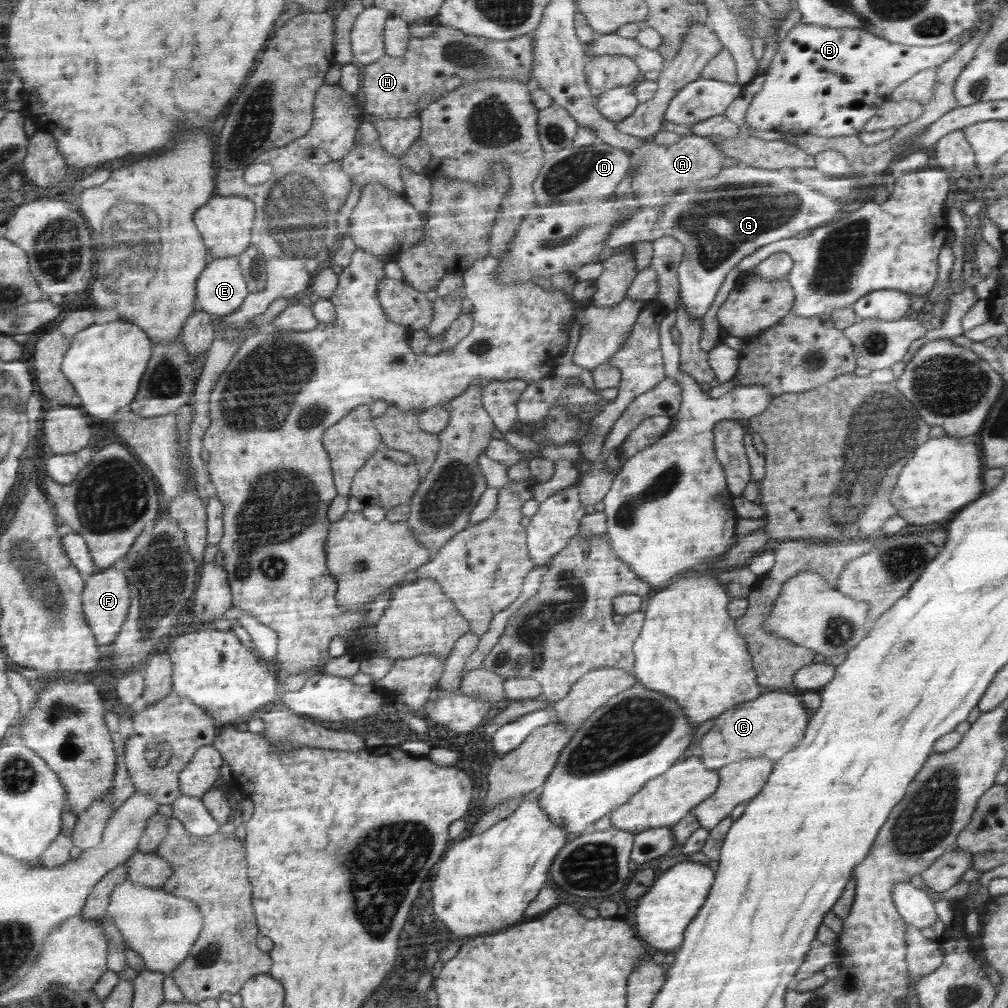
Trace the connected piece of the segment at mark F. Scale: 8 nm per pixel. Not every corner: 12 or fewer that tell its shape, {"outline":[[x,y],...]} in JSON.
{"outline":[[116,566],[87,580],[85,612],[100,645],[129,620],[133,587]]}

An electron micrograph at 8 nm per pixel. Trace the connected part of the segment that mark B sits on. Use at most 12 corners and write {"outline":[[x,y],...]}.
{"outline":[[796,23],[746,125],[859,135],[948,60],[862,28]]}

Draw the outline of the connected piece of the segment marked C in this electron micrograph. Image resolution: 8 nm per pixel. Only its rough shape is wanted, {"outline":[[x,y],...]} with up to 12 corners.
{"outline":[[767,690],[718,715],[706,768],[778,762],[804,738],[798,695]]}

